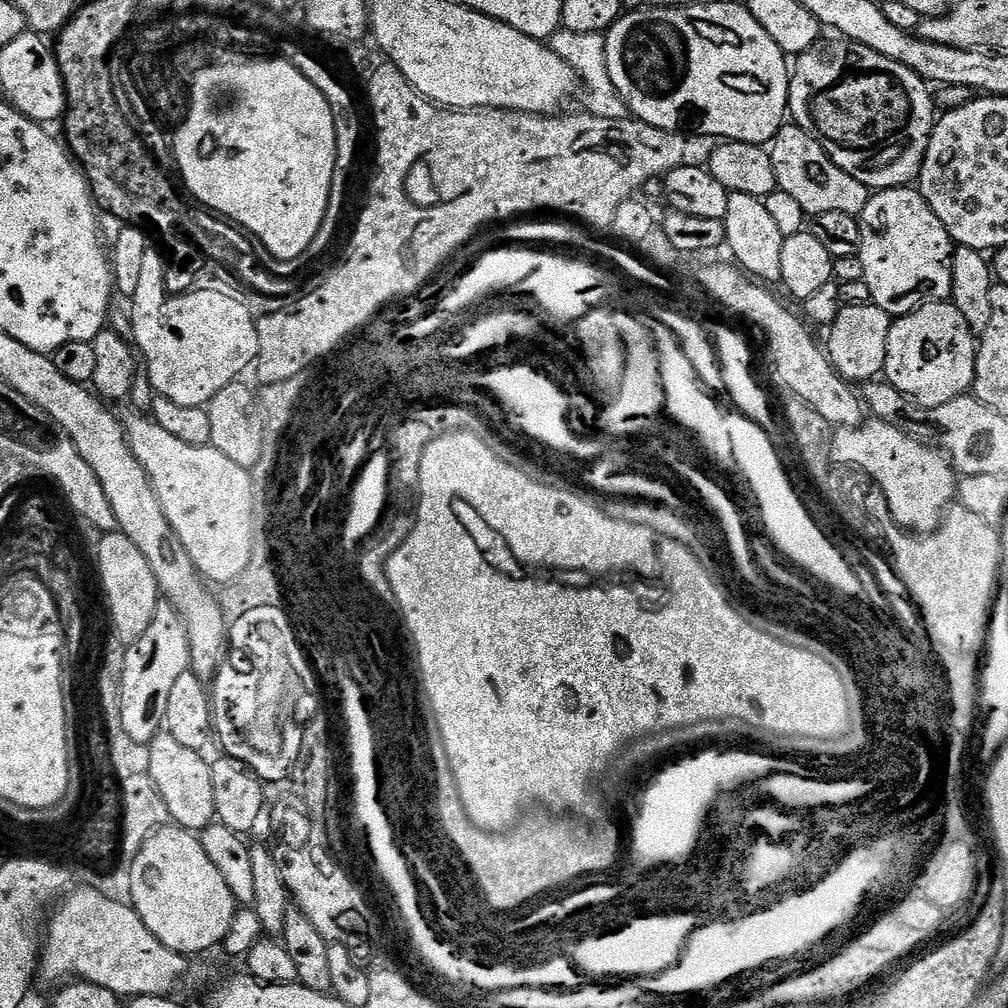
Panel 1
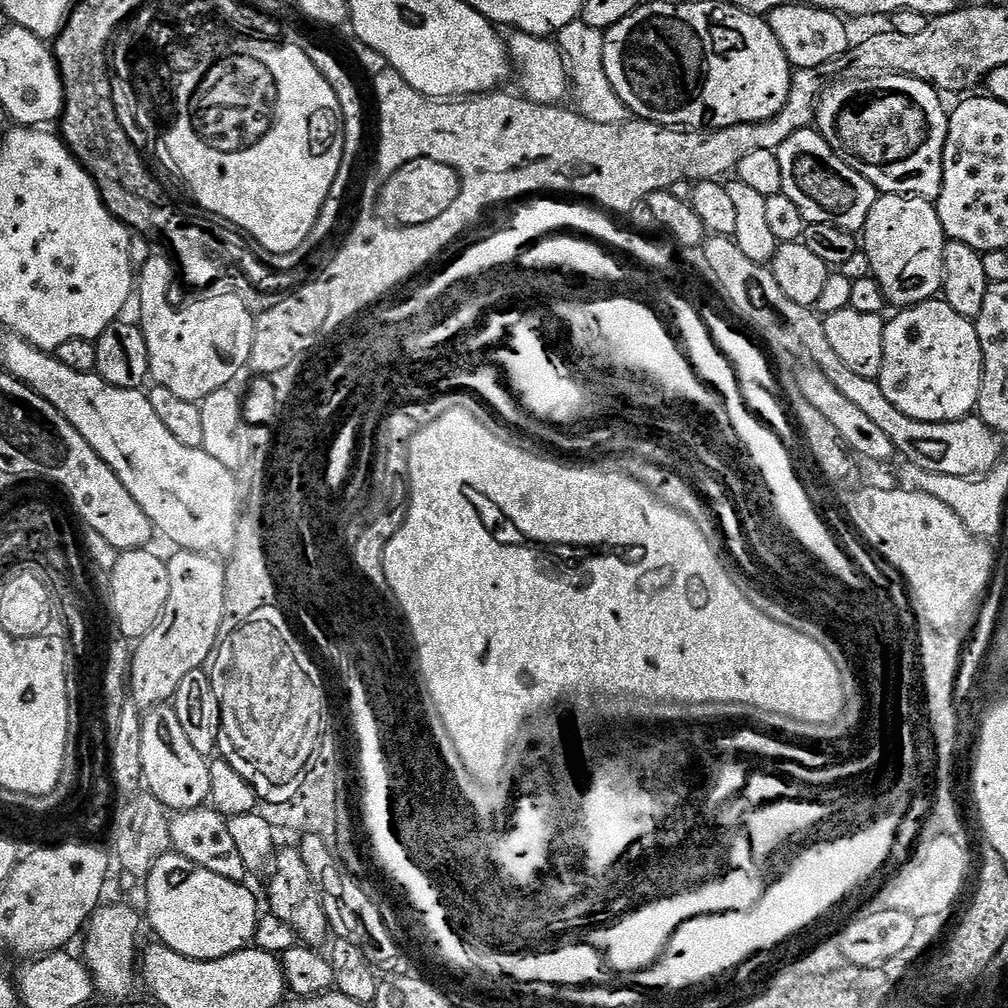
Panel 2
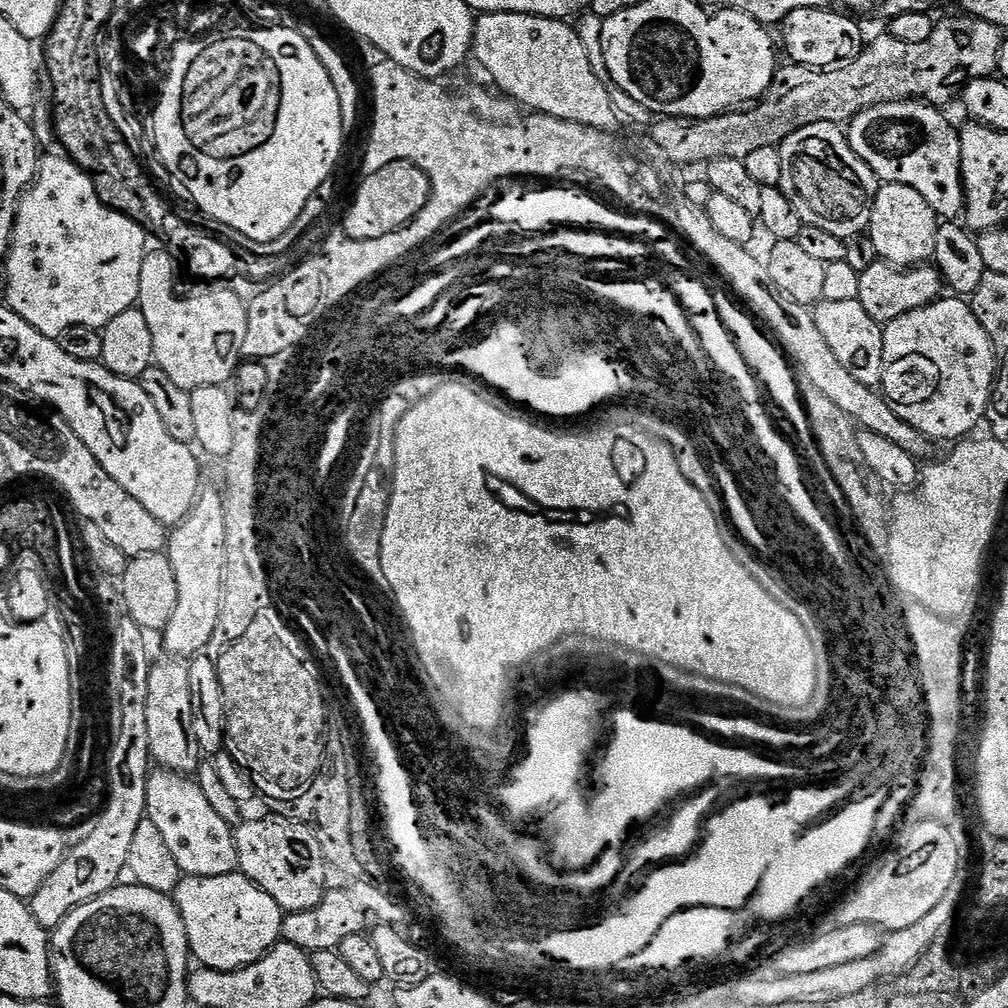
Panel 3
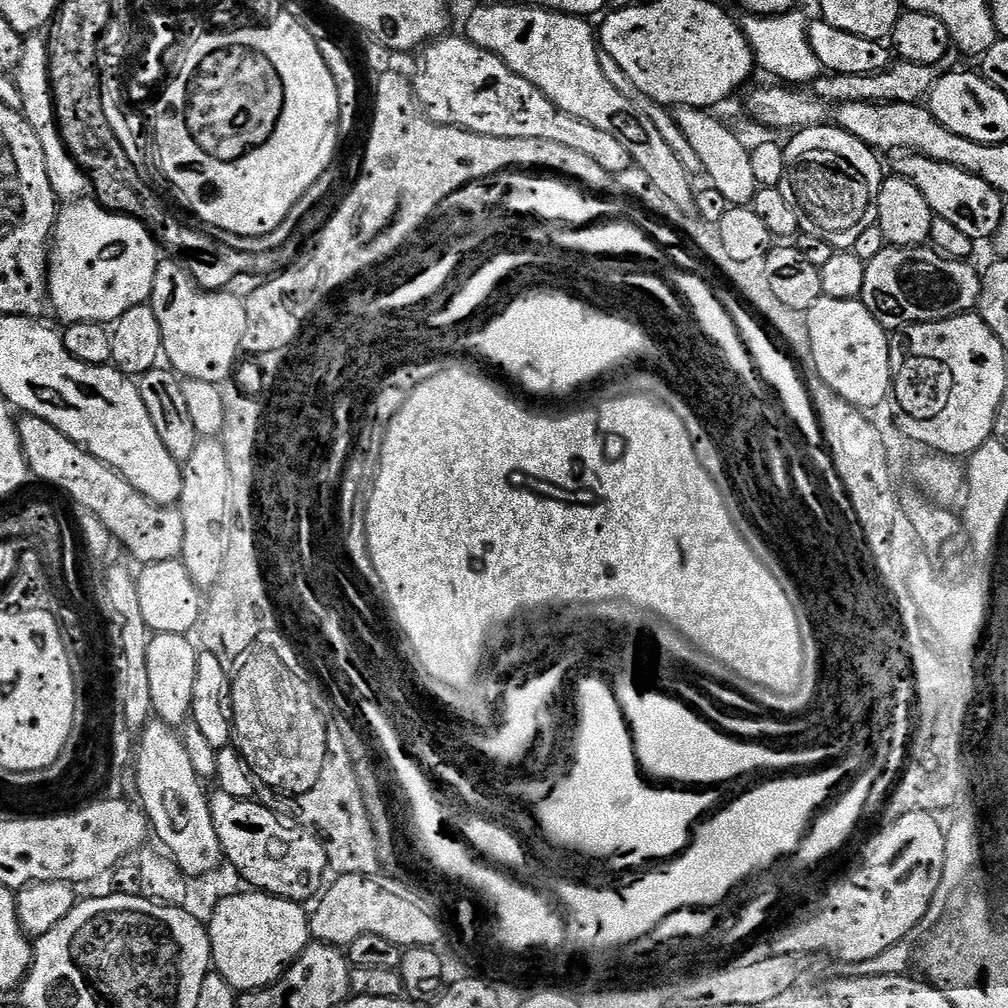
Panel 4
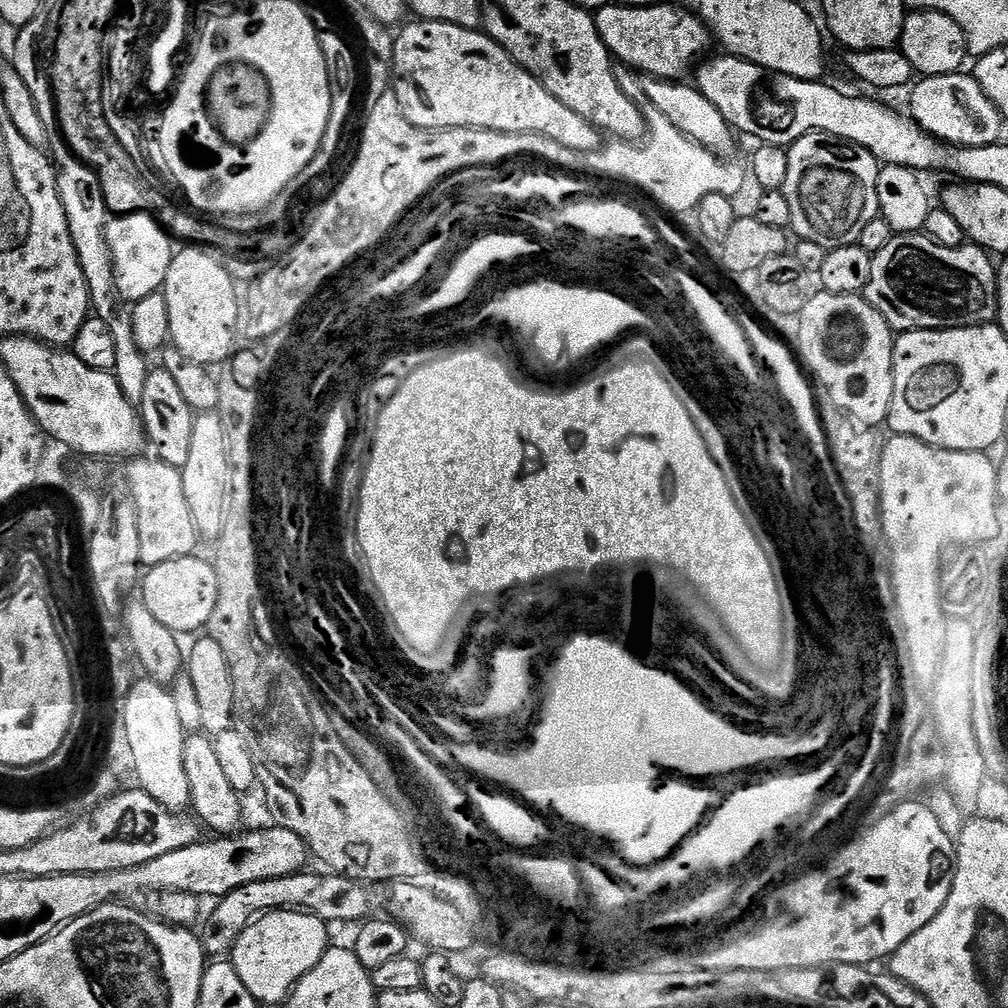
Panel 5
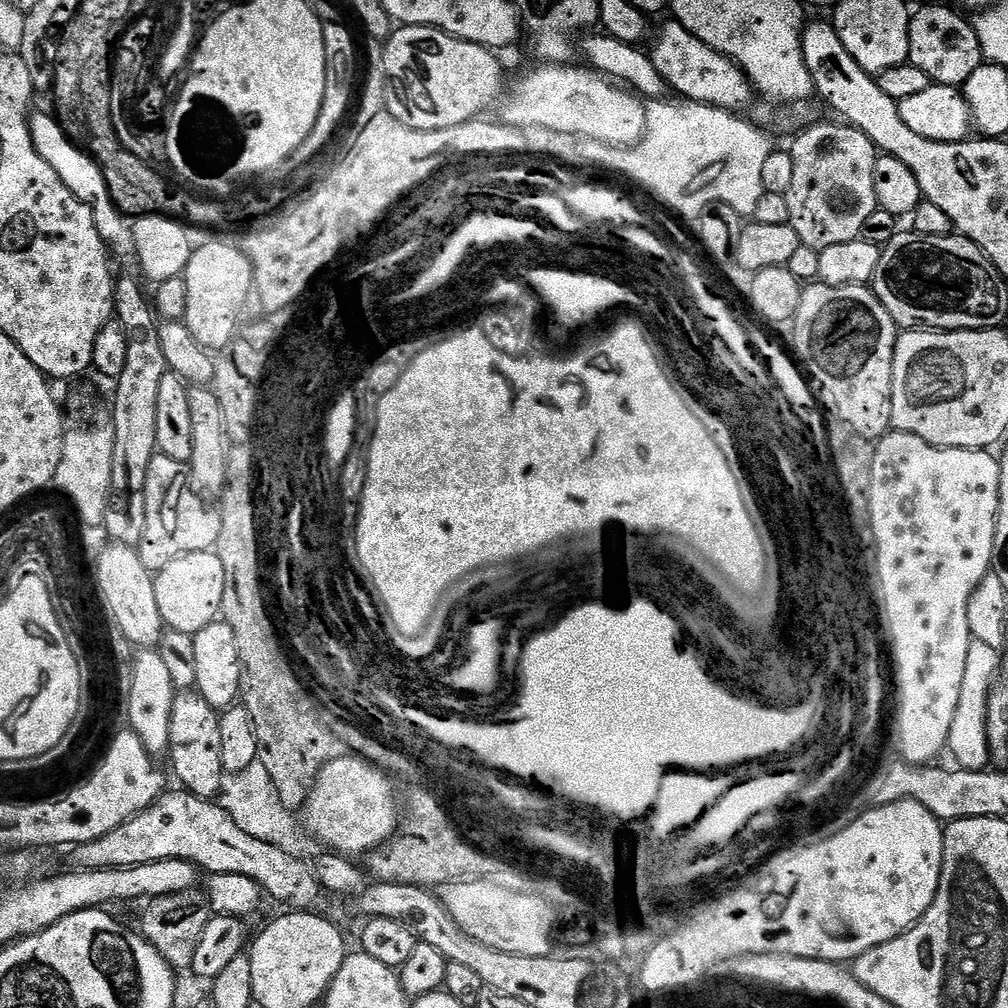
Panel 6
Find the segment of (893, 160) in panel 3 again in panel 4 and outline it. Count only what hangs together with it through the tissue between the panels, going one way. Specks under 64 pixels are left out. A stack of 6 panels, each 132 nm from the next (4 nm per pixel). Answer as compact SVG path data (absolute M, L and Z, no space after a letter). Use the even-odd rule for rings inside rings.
M908 154L903 158L905 160L898 161L894 168L895 175L911 180L918 190L922 190L922 198L926 198L933 217L958 226L958 230L962 230L962 234L969 236L973 242L991 241L995 237L1006 211L1005 197L998 189L958 166L950 166L928 156Z

